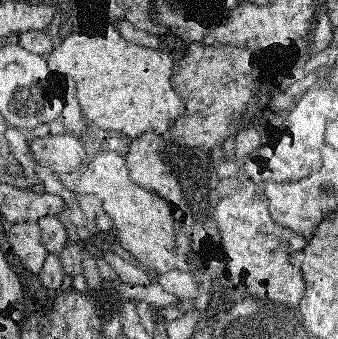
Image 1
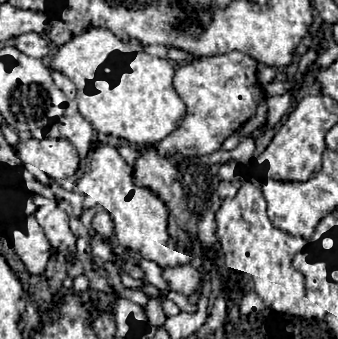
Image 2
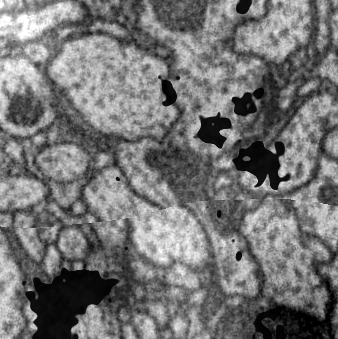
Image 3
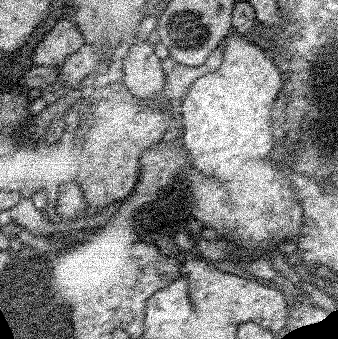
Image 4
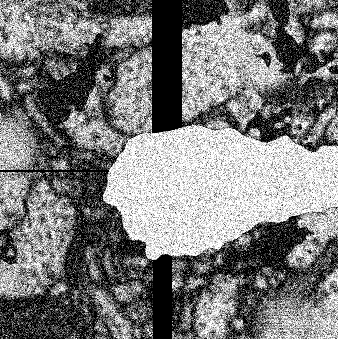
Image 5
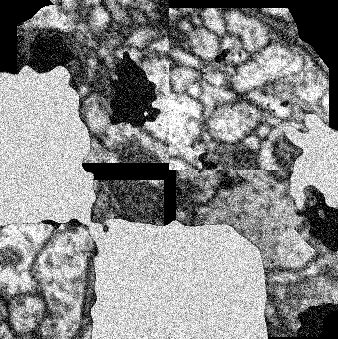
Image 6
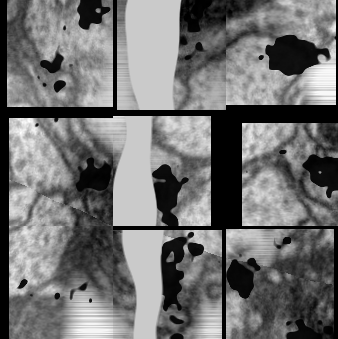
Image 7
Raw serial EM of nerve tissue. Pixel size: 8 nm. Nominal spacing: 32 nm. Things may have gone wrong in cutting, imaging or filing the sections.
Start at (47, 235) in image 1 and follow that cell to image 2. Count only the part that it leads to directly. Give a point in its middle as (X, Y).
(52, 218)

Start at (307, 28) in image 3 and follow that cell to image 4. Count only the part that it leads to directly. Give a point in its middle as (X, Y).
(328, 239)

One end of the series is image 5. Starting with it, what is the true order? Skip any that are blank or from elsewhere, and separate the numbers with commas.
5, 7, 2, 4, 1, 6, 3

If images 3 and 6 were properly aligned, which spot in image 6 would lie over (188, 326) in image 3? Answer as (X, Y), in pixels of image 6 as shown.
(91, 20)

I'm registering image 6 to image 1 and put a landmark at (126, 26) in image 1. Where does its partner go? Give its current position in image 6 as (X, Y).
(280, 278)

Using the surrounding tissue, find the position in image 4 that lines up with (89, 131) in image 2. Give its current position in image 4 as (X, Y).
(178, 97)

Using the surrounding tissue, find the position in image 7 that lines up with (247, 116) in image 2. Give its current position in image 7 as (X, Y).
(90, 132)

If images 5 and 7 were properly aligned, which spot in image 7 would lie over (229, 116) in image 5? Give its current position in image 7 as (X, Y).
(284, 162)

